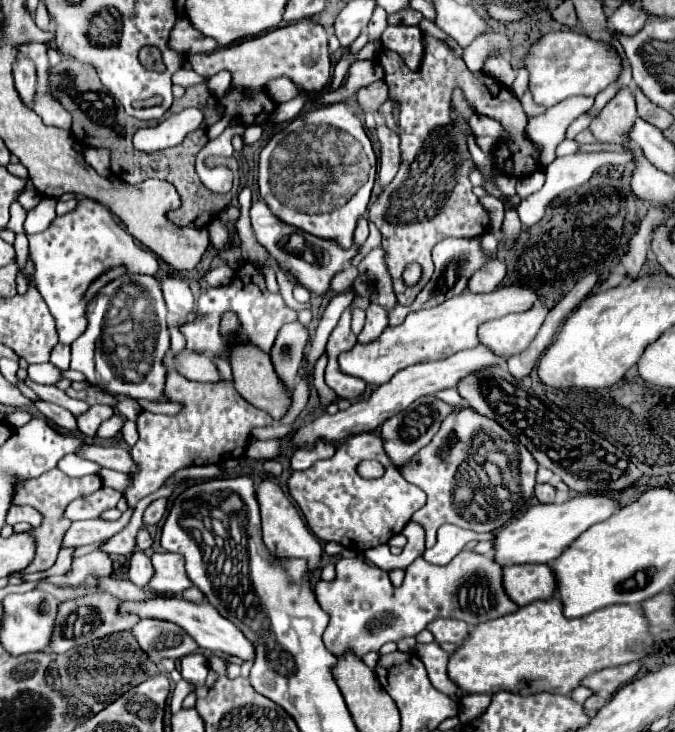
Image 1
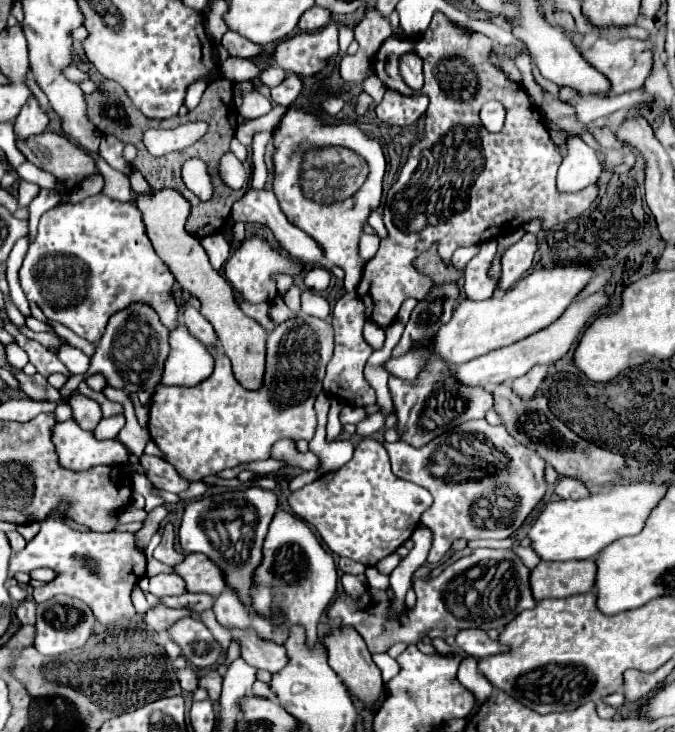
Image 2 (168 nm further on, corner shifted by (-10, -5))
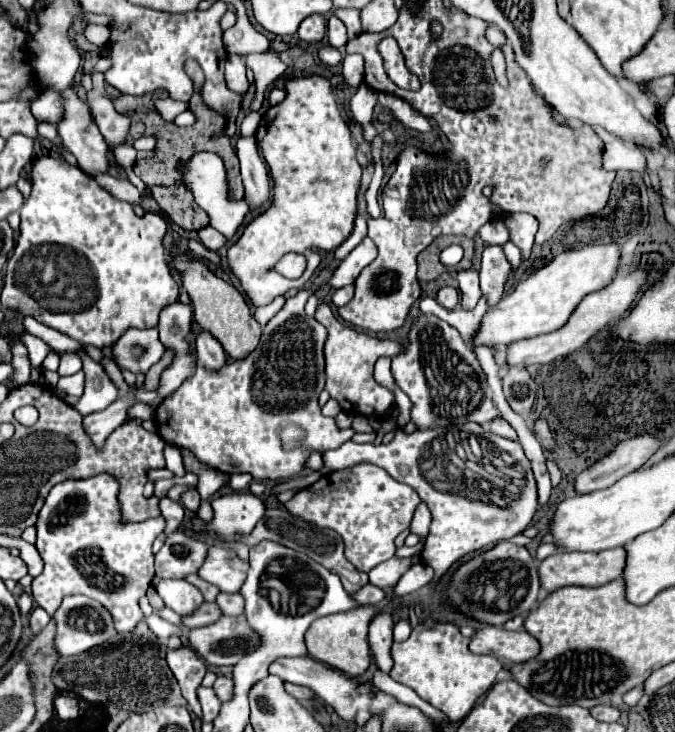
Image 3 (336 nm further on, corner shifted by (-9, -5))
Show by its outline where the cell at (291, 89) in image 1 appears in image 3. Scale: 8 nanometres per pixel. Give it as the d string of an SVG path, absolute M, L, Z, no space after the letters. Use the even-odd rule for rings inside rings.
M271 48L271 52L261 52L261 54L247 56L247 66L251 66L253 72L255 72L256 96L249 107L249 113L251 113L260 109L267 86L273 84L279 76L283 76L285 64L281 62L279 54Z

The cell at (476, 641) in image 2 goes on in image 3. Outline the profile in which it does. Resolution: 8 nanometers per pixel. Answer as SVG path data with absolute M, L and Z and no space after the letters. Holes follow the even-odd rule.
M501 626L479 628L469 644L475 654L491 654L509 664L521 664L539 654L539 642L525 630L505 630Z

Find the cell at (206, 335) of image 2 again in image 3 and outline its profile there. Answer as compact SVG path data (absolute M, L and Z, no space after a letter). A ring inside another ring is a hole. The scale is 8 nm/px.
M201 330L195 338L195 356L197 356L197 364L209 368L211 372L223 368L223 364L227 362L227 354L223 346L205 330Z

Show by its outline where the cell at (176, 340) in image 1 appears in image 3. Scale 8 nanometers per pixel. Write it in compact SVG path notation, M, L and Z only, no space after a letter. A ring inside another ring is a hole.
M37 158L31 166L31 180L33 180L33 190L29 194L29 198L25 200L23 208L21 208L21 226L19 226L19 238L15 242L13 254L7 260L7 270L3 276L3 290L1 290L1 304L9 310L19 312L21 316L33 316L35 320L39 320L41 324L55 328L67 336L71 336L73 340L79 340L81 344L91 344L97 348L105 348L105 346L113 346L115 340L119 340L119 336L127 330L127 328L155 328L157 320L159 320L159 312L175 302L179 298L179 286L173 280L167 260L165 260L165 246L163 246L163 236L167 230L165 220L159 214L147 212L143 218L139 218L133 208L125 202L119 202L117 198L113 198L105 188L101 188L93 176L85 174L79 166L71 166L67 164L63 158Z

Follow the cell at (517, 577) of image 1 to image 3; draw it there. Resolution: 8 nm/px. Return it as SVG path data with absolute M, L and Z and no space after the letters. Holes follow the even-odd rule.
M611 548L603 552L557 552L545 558L539 566L541 586L547 592L553 592L563 586L601 586L619 576L623 576L623 564L627 560L625 548Z

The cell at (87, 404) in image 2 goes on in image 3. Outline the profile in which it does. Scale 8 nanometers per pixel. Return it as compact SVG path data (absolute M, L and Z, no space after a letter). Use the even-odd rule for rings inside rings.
M77 372L73 376L63 376L57 382L57 390L69 396L81 396L83 394L83 386L85 386L85 374Z

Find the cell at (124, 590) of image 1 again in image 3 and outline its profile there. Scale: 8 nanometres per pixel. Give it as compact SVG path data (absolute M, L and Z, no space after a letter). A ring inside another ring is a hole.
M221 592L215 602L221 606L223 614L229 614L229 616L239 616L243 614L243 608L245 608L241 594L223 594Z

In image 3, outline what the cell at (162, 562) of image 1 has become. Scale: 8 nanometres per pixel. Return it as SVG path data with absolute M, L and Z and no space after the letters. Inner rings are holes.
M217 546L209 548L209 556L199 570L199 576L215 584L221 592L239 592L247 578L249 562L241 560L235 552Z

